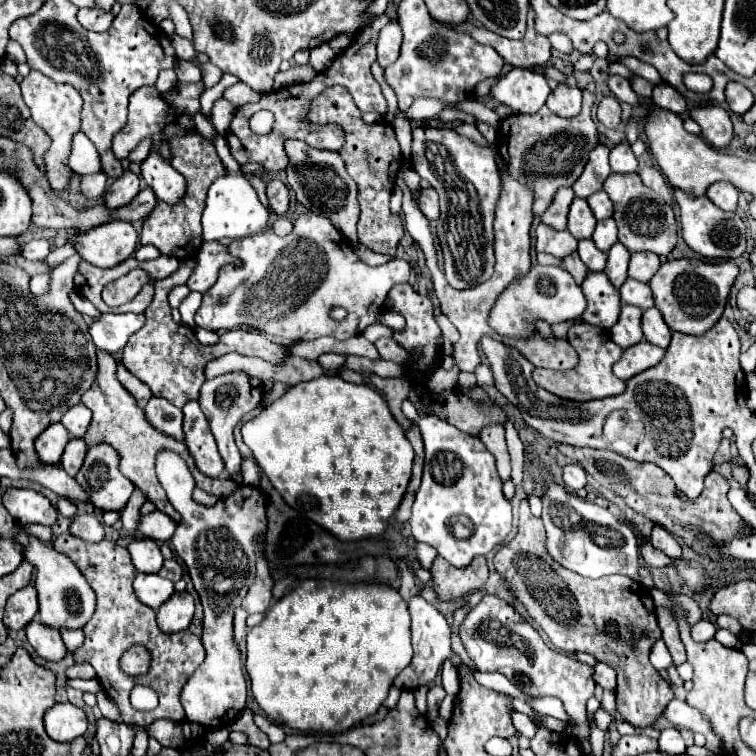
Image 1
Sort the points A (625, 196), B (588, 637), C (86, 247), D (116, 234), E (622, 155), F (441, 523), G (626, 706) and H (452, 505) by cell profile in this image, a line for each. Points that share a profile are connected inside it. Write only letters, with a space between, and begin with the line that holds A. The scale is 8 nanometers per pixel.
A
B G
C D
E
F H

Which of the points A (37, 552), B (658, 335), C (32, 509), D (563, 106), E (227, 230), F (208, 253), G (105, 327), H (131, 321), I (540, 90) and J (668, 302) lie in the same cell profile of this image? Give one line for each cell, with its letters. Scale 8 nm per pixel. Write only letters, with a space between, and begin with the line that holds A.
A
B
C
D
E
F
G H
I
J

